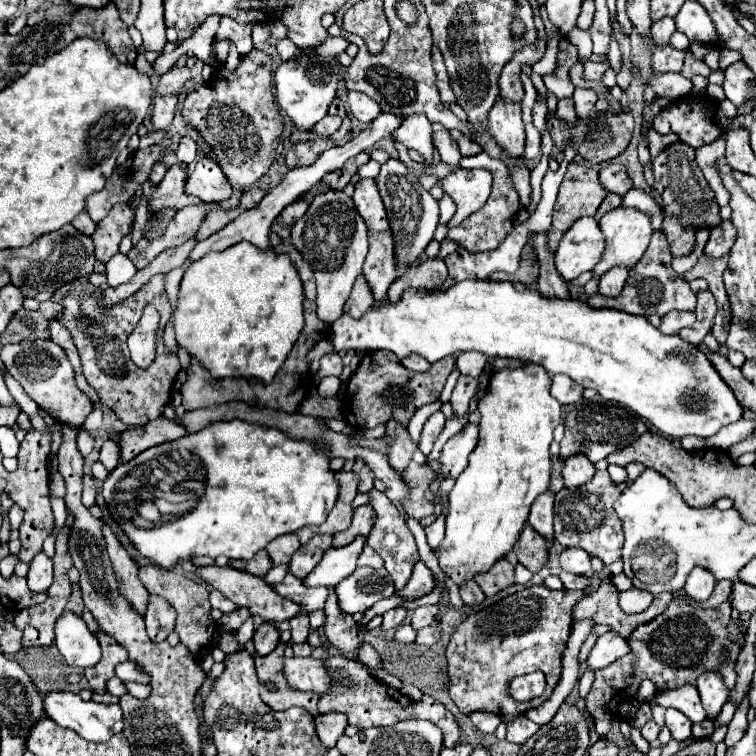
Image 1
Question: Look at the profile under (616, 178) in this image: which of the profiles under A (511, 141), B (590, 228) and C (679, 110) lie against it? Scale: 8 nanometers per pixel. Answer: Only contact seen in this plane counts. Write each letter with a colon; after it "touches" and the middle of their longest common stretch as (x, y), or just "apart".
A: apart
B: apart
C: apart

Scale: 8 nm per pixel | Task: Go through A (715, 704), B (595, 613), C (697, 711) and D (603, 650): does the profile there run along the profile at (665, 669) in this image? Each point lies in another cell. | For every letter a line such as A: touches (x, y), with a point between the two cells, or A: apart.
A: touches (704, 673)
B: touches (652, 619)
C: touches (678, 686)
D: touches (617, 659)

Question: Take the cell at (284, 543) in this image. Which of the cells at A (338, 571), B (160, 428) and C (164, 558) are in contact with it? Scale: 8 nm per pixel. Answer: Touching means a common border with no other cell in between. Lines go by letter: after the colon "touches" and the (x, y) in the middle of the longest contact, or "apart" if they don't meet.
A: apart
B: apart
C: touches (279, 536)

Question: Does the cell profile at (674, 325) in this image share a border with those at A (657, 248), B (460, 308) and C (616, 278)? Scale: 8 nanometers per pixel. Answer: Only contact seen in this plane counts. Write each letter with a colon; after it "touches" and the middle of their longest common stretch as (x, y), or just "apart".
A: touches (677, 309)
B: touches (666, 333)
C: apart

